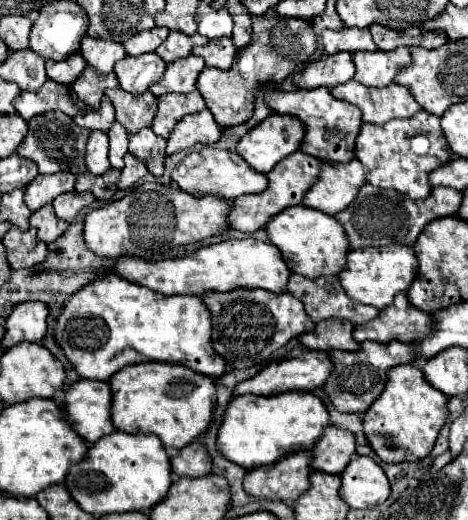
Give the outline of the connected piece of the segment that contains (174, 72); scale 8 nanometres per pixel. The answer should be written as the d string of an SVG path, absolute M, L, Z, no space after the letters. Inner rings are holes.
M189 55L185 59L173 61L171 65L167 65L163 79L159 79L155 85L151 85L151 93L155 97L165 95L165 93L189 93L195 91L195 81L199 77L199 71L205 67L201 57Z

